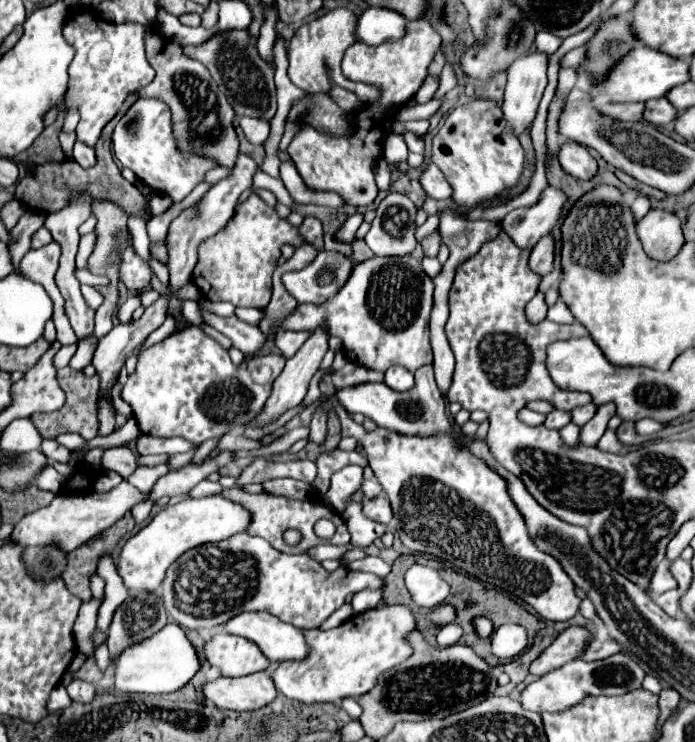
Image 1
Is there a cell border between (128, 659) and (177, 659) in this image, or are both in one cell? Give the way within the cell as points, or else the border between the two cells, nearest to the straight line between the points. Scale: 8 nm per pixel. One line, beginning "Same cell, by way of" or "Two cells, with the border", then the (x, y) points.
Same cell, by way of (153, 661)

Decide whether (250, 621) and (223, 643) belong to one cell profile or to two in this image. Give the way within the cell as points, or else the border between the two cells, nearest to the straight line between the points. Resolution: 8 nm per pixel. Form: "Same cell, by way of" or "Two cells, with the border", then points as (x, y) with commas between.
Two cells, with the border (222, 630), (223, 632), (244, 637), (244, 639), (252, 640), (252, 643), (255, 643), (259, 647), (259, 650), (262, 651), (264, 657), (271, 662)

